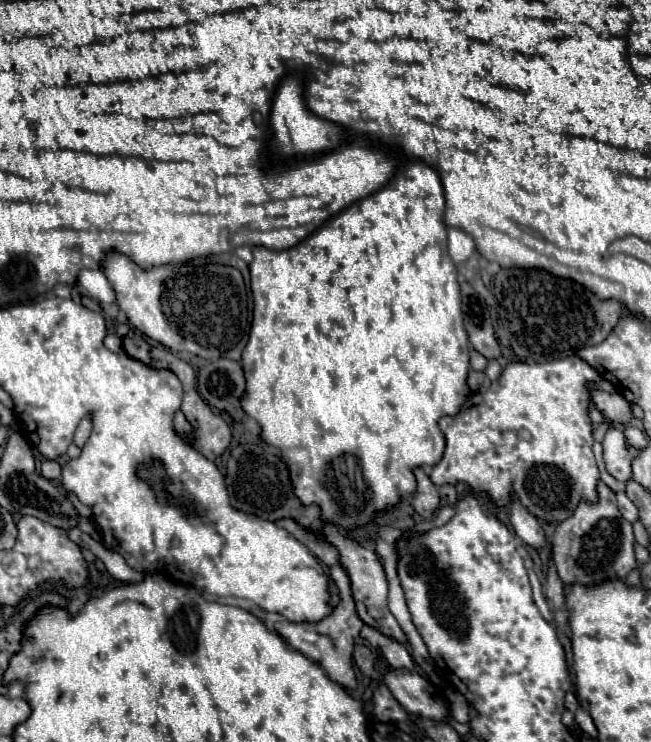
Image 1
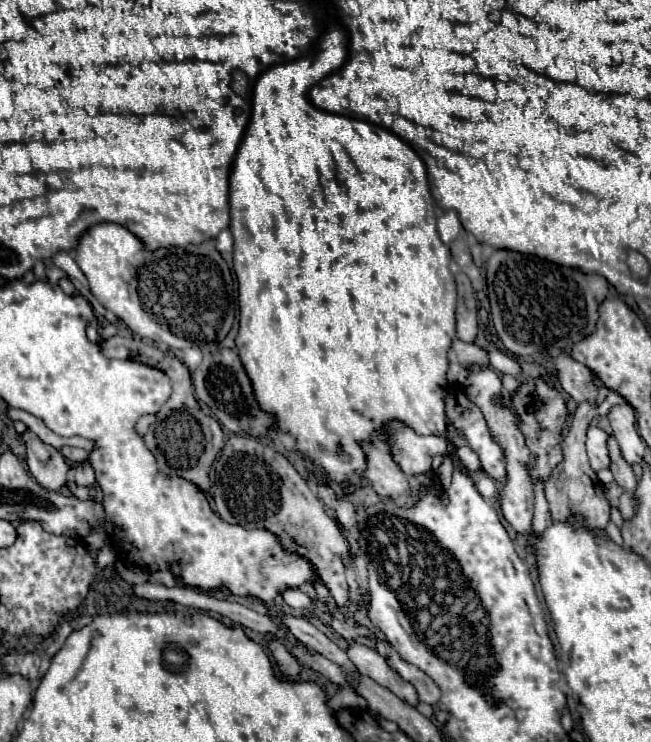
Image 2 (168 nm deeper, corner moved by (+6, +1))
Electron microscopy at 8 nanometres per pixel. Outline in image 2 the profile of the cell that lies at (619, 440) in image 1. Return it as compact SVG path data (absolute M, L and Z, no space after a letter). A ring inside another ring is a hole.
M594 424L586 432L586 452L588 452L588 458L590 458L590 466L596 472L610 466L606 438L608 438L608 434L604 430L600 430L598 426L594 426Z

